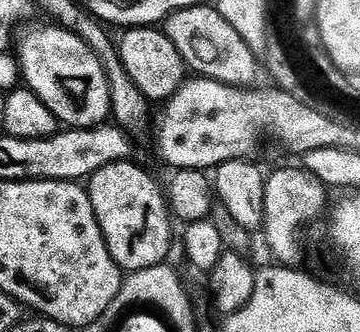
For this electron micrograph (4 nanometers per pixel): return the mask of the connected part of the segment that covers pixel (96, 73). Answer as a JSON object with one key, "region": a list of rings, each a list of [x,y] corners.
{"region":[[[59,26],[36,28],[20,40],[18,63],[23,83],[69,129],[90,129],[109,119],[112,103],[108,79],[100,59],[87,44],[68,29]]]}

